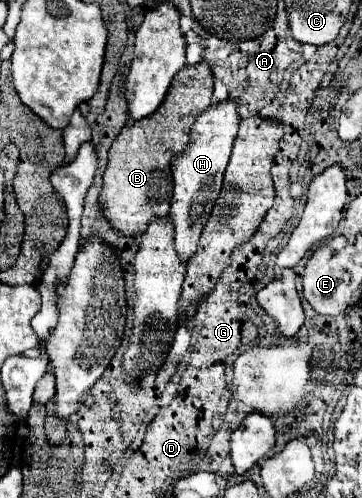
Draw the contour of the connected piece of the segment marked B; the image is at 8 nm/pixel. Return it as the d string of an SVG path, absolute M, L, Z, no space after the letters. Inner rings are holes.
M205 61L183 67L155 113L149 117L123 127L109 151L109 165L103 175L103 189L99 195L99 205L103 209L109 225L125 235L137 237L147 231L147 225L155 217L169 213L169 201L173 191L169 161L173 155L181 153L189 143L189 129L193 121L211 105L213 75Z

